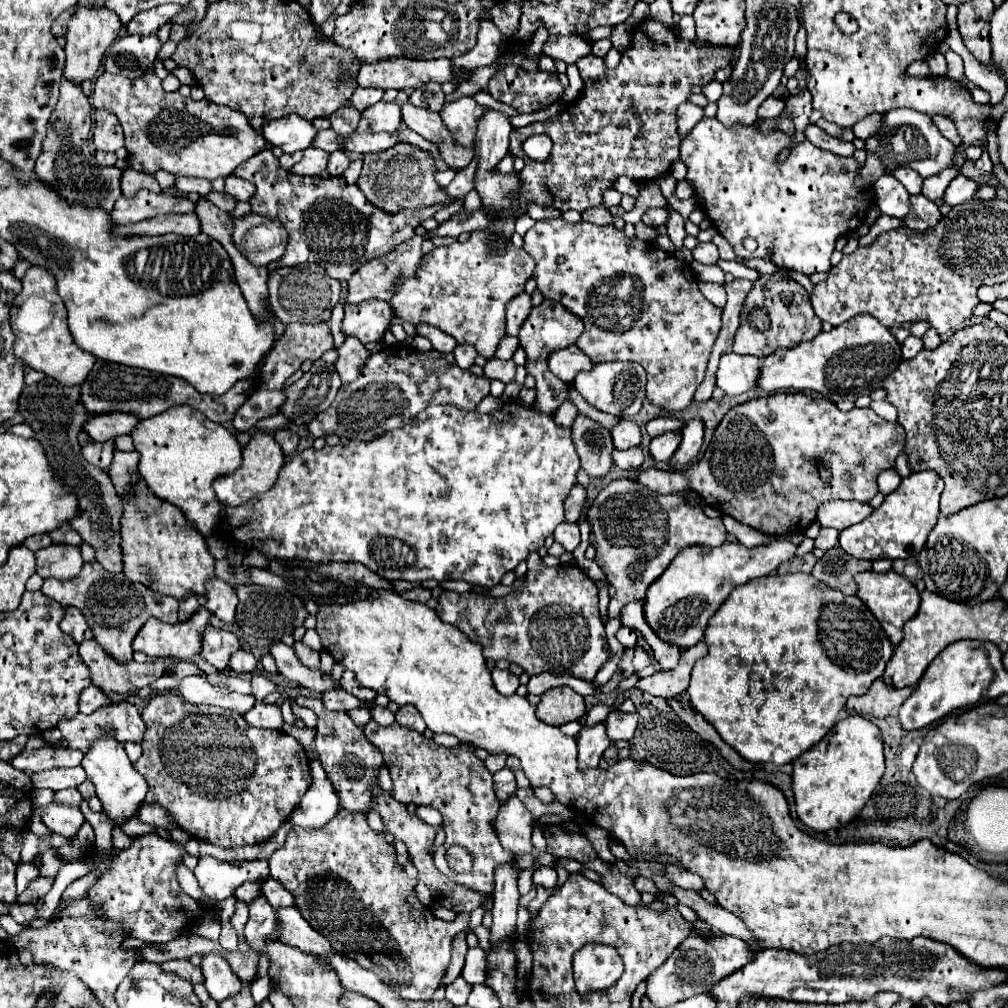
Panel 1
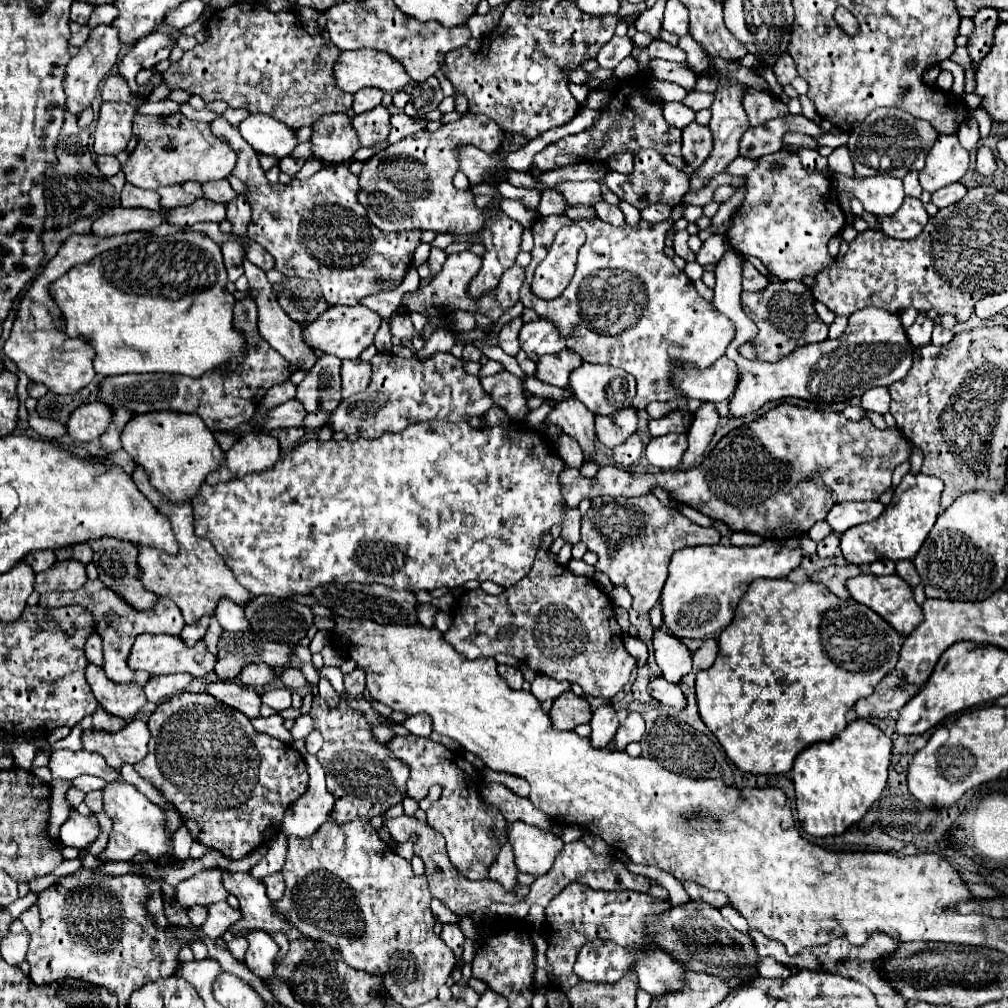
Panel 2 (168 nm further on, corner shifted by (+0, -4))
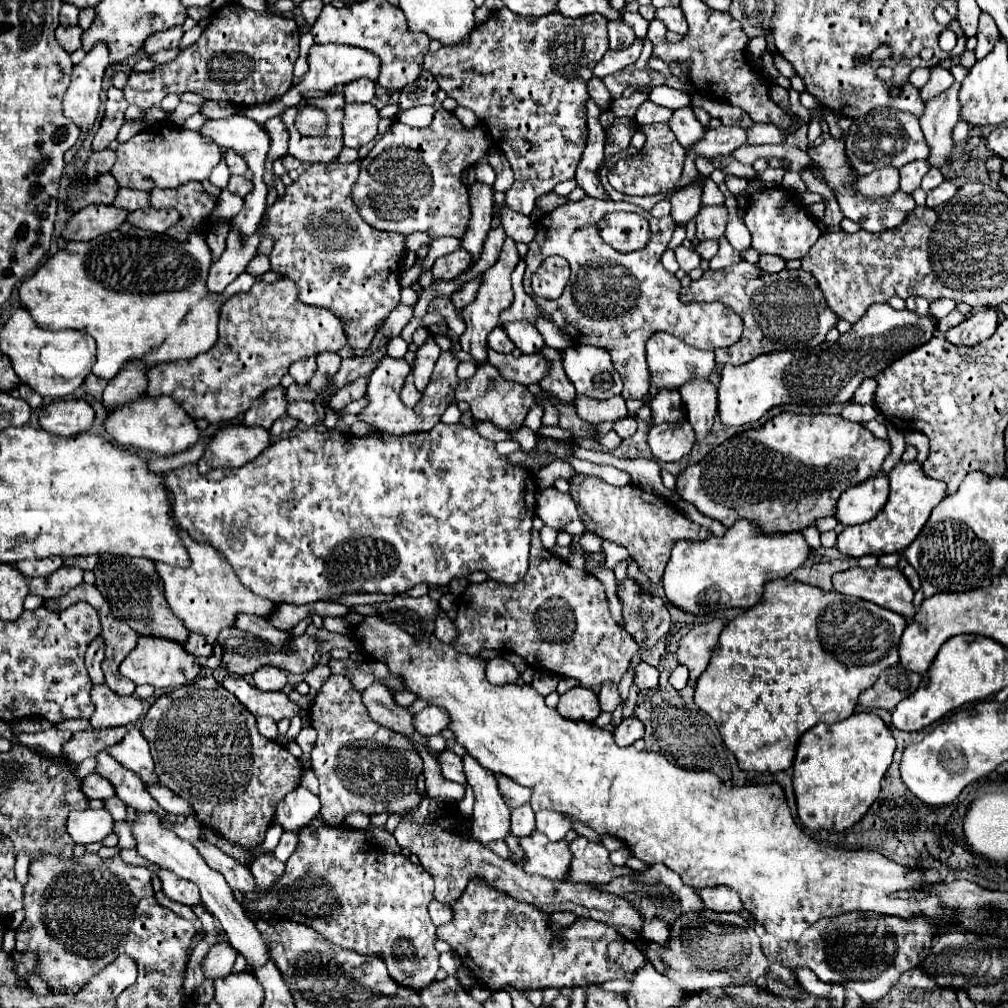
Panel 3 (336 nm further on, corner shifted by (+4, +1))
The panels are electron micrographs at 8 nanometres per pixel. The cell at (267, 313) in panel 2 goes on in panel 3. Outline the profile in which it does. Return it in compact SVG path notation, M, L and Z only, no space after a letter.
M304 357L304 359L294 361L294 363L290 365L290 375L292 375L292 377L296 379L296 383L300 383L300 385L308 383L310 377L314 375L314 371L316 371L316 361L314 361L314 357Z

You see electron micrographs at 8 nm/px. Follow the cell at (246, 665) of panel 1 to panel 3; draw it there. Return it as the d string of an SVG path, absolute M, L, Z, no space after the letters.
M260 667L252 673L254 685L262 691L280 691L286 685L286 673L278 667Z

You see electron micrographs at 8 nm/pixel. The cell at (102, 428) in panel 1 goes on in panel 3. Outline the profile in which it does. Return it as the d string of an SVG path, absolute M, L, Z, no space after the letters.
M62 399L48 403L40 411L40 425L44 431L70 437L90 431L94 423L94 409L84 399Z

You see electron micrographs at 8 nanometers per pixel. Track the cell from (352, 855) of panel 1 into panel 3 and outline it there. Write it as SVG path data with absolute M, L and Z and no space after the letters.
M314 821L300 829L296 851L286 861L282 879L260 899L246 899L248 905L244 905L244 911L256 917L272 913L278 919L300 921L342 949L384 959L390 977L398 985L422 991L436 981L440 969L440 953L434 949L434 925L428 913L428 905L434 899L432 891L432 875L422 865L414 865L402 853L382 851L368 841L362 829L336 829L324 821Z

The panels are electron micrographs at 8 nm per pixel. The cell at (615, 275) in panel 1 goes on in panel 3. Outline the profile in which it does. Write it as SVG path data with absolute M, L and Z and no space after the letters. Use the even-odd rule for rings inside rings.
M586 197L578 203L568 201L564 207L558 207L544 215L536 225L536 237L528 245L526 273L532 275L542 261L542 255L560 253L572 269L572 277L558 299L540 299L532 297L540 313L554 323L564 335L572 339L574 345L592 345L610 353L612 365L624 381L624 399L642 399L650 389L650 369L644 357L644 345L648 337L658 331L676 335L684 343L696 349L720 349L734 345L742 335L742 319L724 303L682 303L680 301L680 279L666 271L660 257L668 249L668 241L674 233L672 217L656 219L650 211L630 203L614 203ZM608 211L630 211L640 213L648 219L652 229L652 239L646 249L636 253L620 253L612 249L600 237L596 229L600 217Z

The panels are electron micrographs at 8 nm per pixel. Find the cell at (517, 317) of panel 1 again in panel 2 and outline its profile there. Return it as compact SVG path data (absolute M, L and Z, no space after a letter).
M514 318L514 320L508 322L508 324L500 330L500 334L498 334L498 346L500 346L506 354L510 354L510 356L516 356L518 350L520 350L520 346L518 346L518 332L520 332L522 324L524 324L522 318Z

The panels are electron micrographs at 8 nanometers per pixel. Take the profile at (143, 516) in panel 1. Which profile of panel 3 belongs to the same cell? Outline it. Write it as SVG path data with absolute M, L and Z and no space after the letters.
M178 529L178 535L180 535L184 547L188 547L188 555L192 561L190 569L172 567L172 565L164 565L158 561L154 565L164 581L164 595L166 595L168 607L184 623L186 629L202 633L206 637L206 641L210 645L214 645L220 629L234 625L234 617L238 613L252 613L252 615L266 617L274 609L272 601L268 601L264 597L256 597L248 587L244 587L238 581L234 569L228 565L228 561L224 559L224 555L218 549L214 549L208 543L192 541L192 537L188 537L188 533L184 533L184 529Z

